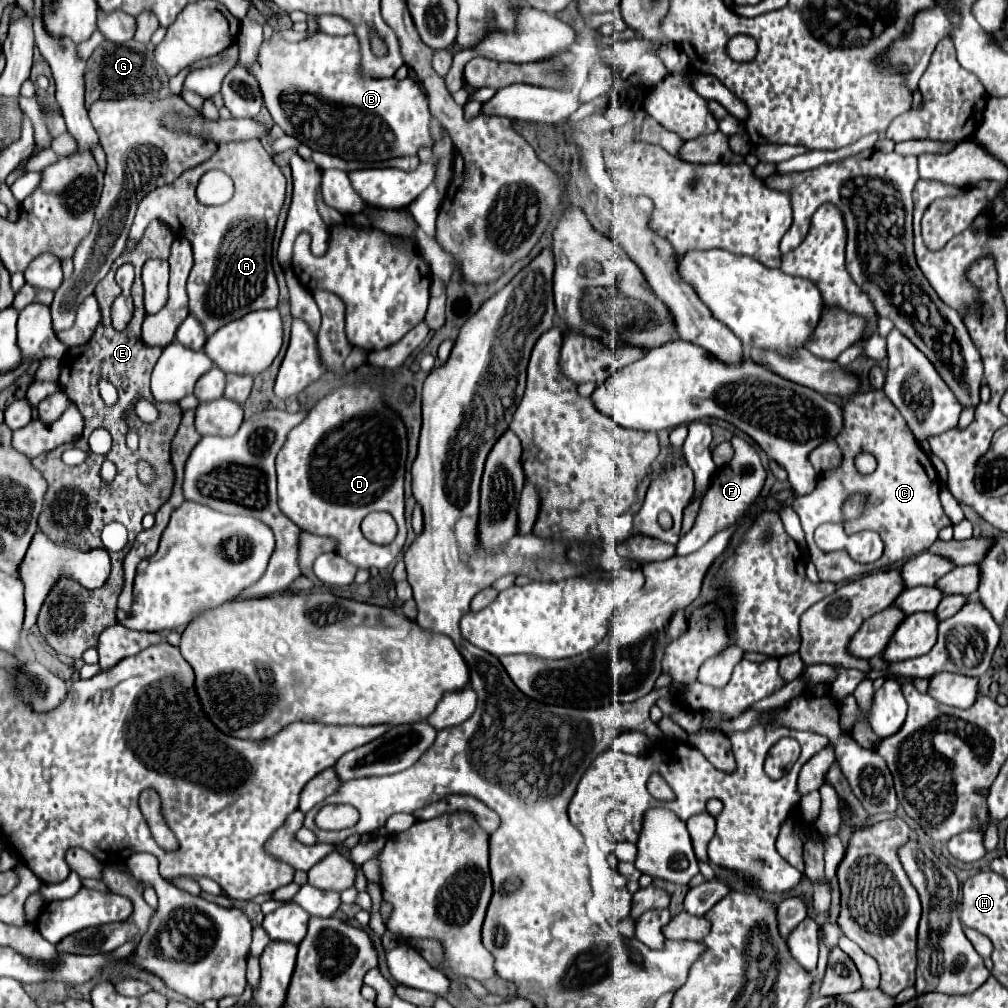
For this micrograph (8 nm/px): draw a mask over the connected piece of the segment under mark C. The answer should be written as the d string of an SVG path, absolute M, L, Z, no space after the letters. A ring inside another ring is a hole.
M866 391L856 395L856 399L848 399L848 403L844 403L844 431L840 431L840 435L836 437L838 447L842 449L842 463L836 469L824 471L818 475L818 485L810 495L804 497L796 497L792 501L794 511L800 515L802 521L802 529L806 533L806 543L810 549L810 557L818 569L818 577L820 581L830 581L830 583L842 583L848 581L854 575L864 575L870 573L874 569L882 569L888 567L896 561L902 559L910 559L918 553L928 551L928 547L938 539L938 531L942 527L952 525L950 517L944 513L942 505L940 505L940 481L938 481L938 473L934 471L930 457L922 451L922 447L918 445L918 441L914 439L912 431L908 429L907 423L904 423L904 417L900 415L900 411L896 411L896 407L892 407L892 401L882 393L882 391ZM860 451L868 451L876 457L878 461L878 469L872 475L860 475L854 467L854 457ZM852 495L864 495L866 497L866 505L864 505L864 515L860 515L860 519L852 519L846 521L842 515L842 507L844 507L844 499L850 499ZM822 523L842 523L844 531L850 535L854 531L876 531L880 535L880 539L884 541L884 555L876 561L876 563L856 563L852 561L852 557L846 551L822 551L818 549L818 545L814 543L814 531L818 525Z

